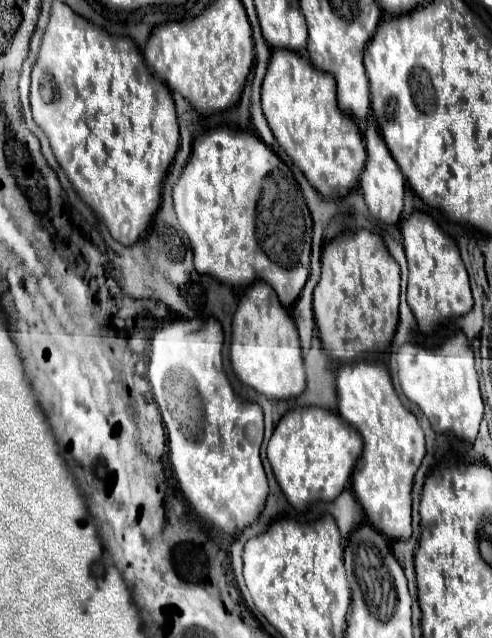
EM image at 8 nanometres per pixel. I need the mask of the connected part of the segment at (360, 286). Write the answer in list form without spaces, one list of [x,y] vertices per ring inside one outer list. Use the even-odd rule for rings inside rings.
[[[356,230],[334,238],[322,252],[322,276],[314,292],[322,350],[340,364],[356,356],[388,350],[398,324],[398,296],[400,268],[380,236]]]

